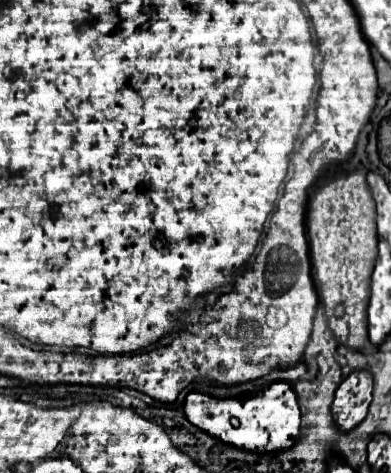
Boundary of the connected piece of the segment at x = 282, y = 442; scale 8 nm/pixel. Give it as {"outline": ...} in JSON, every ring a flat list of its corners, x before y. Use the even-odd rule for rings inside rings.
{"outline":[[288,380,272,382,246,400,214,398,206,392,192,390,184,402,184,414,194,426,210,432,222,442,238,448,254,448,254,452,276,452,278,448,290,448,290,444,294,444,294,436,298,436,300,424,298,396]]}

